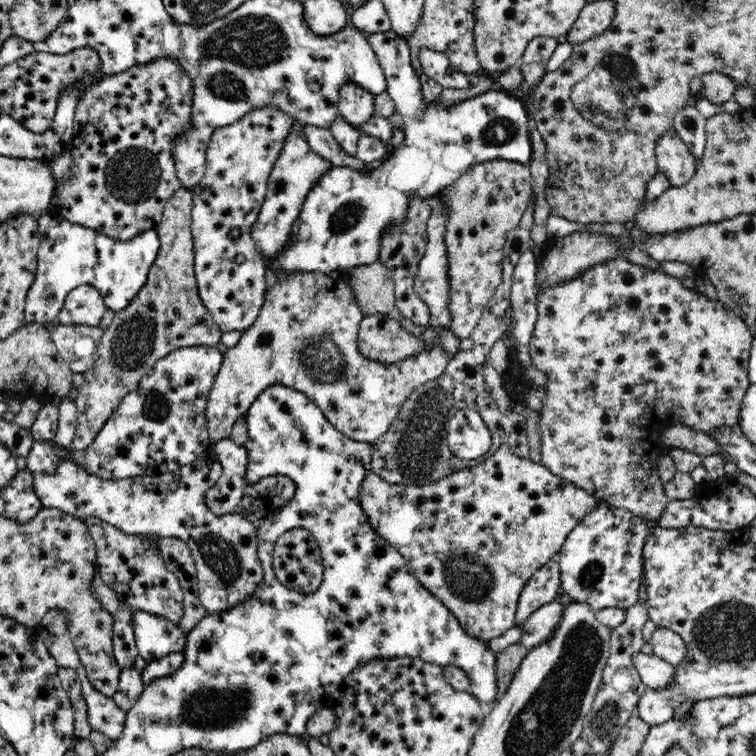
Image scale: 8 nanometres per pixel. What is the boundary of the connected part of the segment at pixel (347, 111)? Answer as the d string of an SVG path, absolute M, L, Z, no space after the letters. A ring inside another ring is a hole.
M346 84L340 90L338 108L341 118L354 127L361 134L362 128L369 124L369 121L376 115L375 95L368 93L355 84Z

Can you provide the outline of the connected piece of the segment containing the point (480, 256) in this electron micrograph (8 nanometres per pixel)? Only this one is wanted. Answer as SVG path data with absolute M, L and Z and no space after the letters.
M494 159L475 164L440 195L441 206L445 208L443 242L449 286L447 311L450 324L446 330L460 340L471 339L486 304L502 280L505 242L532 202L533 180L527 165Z

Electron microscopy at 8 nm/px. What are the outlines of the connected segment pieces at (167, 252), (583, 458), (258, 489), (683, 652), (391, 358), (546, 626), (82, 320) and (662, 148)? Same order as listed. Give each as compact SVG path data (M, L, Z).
M179 188L168 199L165 204L161 219L155 226L159 247L154 262L147 272L146 282L134 295L124 308L116 312L112 323L104 330L102 339L98 343L98 349L92 368L84 373L84 383L78 387L78 396L75 398L78 409L77 425L75 435L71 442L71 449L85 450L88 448L95 436L100 432L104 423L110 418L114 409L120 404L124 396L137 388L142 377L154 367L154 364L168 356L170 352L180 348L198 346L216 346L221 341L223 334L218 325L214 323L212 315L200 300L197 282L195 279L194 245L191 235L191 210L193 205L192 191L189 188Z
M610 257L559 283L540 287L537 290L537 322L529 344L529 352L534 360L535 368L544 371L549 379L546 384L546 388L549 388L549 396L540 412L541 464L554 475L568 479L580 488L586 489L586 492L592 493L602 502L614 507L626 508L643 519L649 518L657 522L662 509L670 501L664 496L663 483L658 476L660 458L669 455L671 450L670 447L662 444L661 432L676 423L684 423L708 434L709 430L720 425L738 422L740 405L751 386L747 371L754 337L752 329L746 327L740 317L724 303L709 299L695 288L684 286L678 277L673 277L662 269L652 269L636 264L624 257Z
M218 440L210 448L213 456L217 456L223 469L222 476L218 478L215 486L206 492L206 505L216 516L224 514L246 515L255 527L264 522L265 519L274 512L284 508L295 494L294 481L287 476L264 476L256 482L248 482L246 479L247 465L249 457L244 446L234 444L228 440Z
M657 627L650 643L656 656L672 664L680 666L688 658L688 645L680 634L666 627Z
M382 313L363 316L357 343L365 359L383 364L400 362L424 348L422 338L408 333L400 322Z
M560 600L540 606L535 610L521 626L521 643L530 650L543 640L554 630L558 624L559 616L562 614Z
M80 285L66 296L64 308L58 316L60 324L100 325L106 309L106 301L98 288Z
M671 129L660 136L660 140L656 142L655 153L659 172L666 177L670 187L684 186L694 178L698 167L696 157L692 155L687 144L679 137L679 134L676 134L676 131Z

